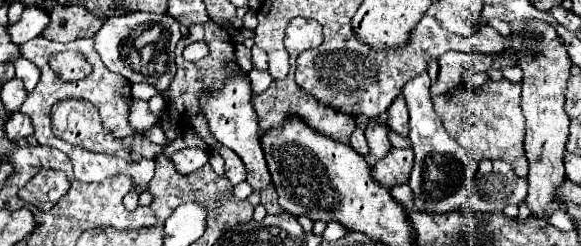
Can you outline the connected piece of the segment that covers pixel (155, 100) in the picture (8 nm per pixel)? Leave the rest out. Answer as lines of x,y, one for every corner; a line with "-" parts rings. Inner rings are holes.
155,95
148,100
149,109
158,118
161,118
166,112
166,103
164,99
159,95

